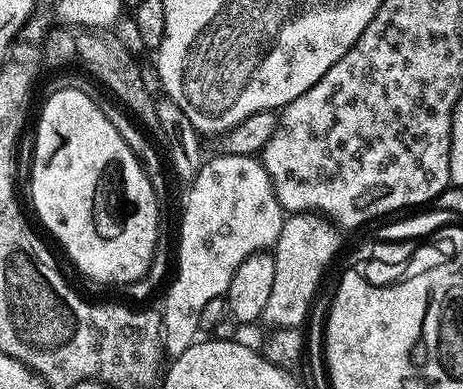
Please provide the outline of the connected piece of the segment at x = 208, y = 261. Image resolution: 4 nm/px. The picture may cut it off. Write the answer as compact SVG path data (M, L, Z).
M223 152L217 155L217 158L209 157L191 179L192 187L188 190L184 215L180 218L180 255L176 262L174 258L174 277L167 283L168 295L164 298L164 310L162 309L164 348L172 356L186 352L186 348L190 348L197 341L201 333L202 308L206 308L210 300L227 295L228 285L238 264L242 264L246 256L268 252L275 247L286 217L286 211L280 207L272 181L268 179L266 168L259 157Z

